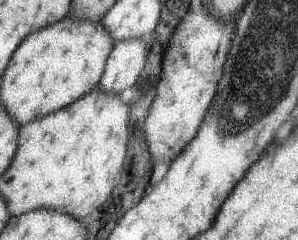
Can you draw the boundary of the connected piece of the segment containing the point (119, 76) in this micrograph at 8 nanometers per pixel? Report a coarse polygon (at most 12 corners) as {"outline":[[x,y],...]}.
{"outline":[[142,38],[114,43],[97,87],[119,94],[145,65]]}

